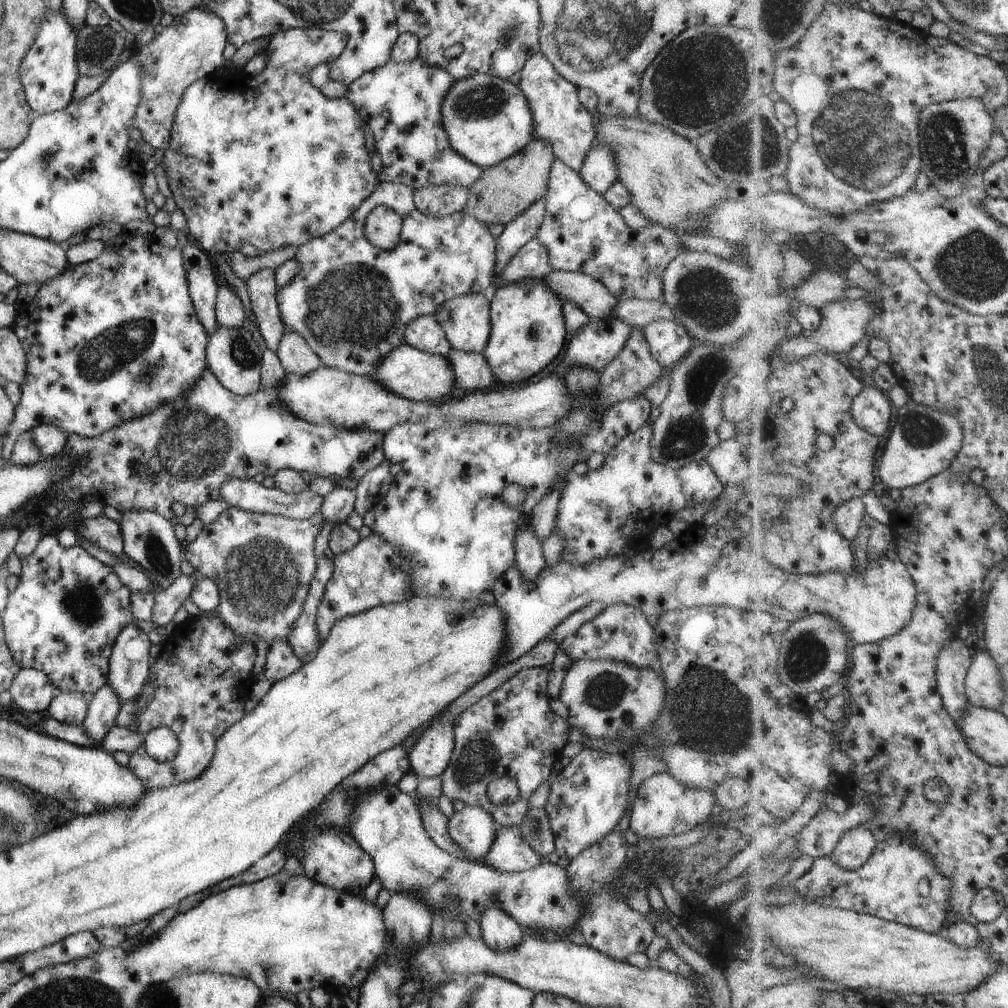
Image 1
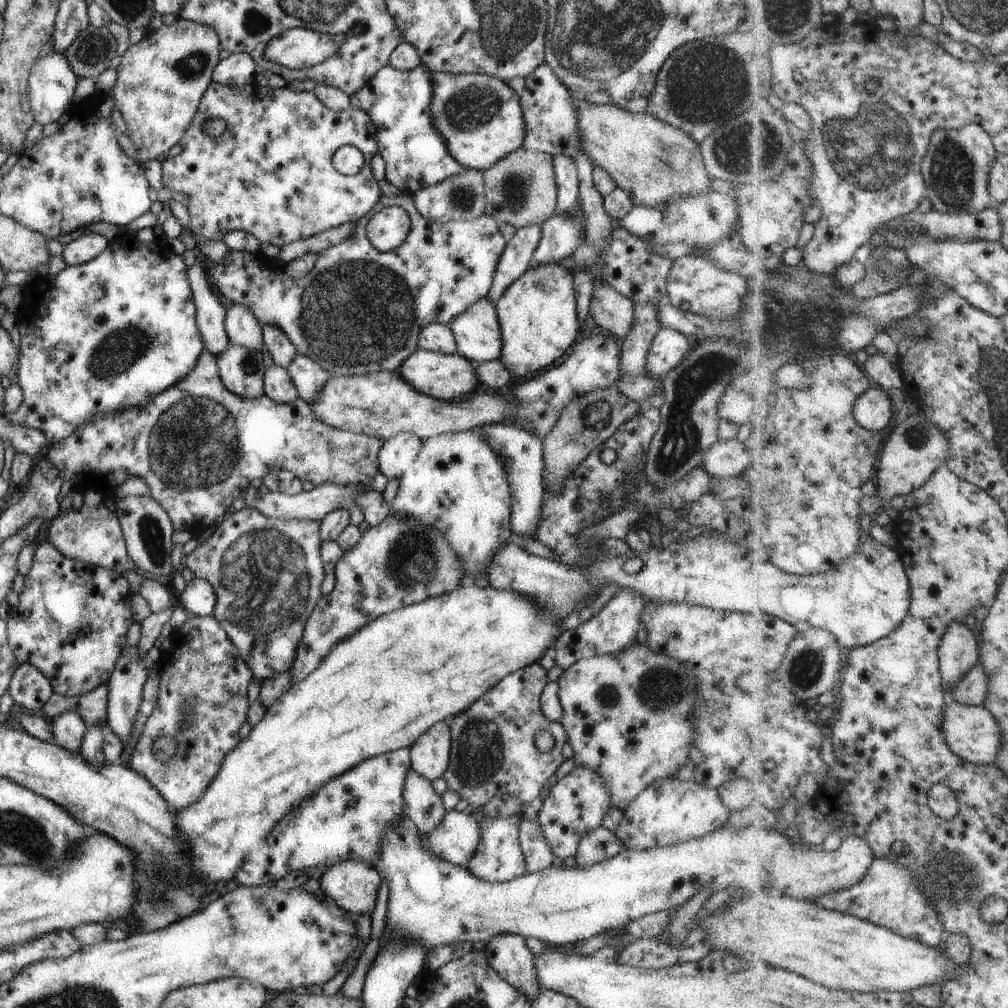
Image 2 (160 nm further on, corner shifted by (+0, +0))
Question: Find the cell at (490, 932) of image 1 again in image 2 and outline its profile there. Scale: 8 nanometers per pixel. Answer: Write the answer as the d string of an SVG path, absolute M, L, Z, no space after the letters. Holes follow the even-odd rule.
M501 933L491 937L483 948L486 961L507 984L514 986L531 1003L541 992L534 956L521 935Z

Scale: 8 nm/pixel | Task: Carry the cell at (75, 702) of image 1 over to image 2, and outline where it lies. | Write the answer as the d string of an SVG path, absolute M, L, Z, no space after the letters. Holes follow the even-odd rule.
M75 711L59 713L49 720L52 730L51 743L69 752L77 753L86 731L86 724Z

